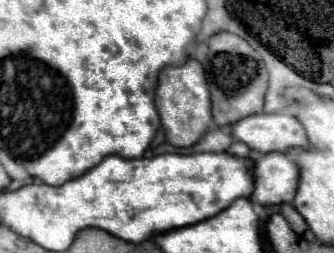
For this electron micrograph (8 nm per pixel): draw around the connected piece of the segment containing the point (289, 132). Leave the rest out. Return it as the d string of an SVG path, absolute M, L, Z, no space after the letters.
M289 112L251 114L229 126L231 136L259 152L287 152L295 146L309 146L299 120Z

